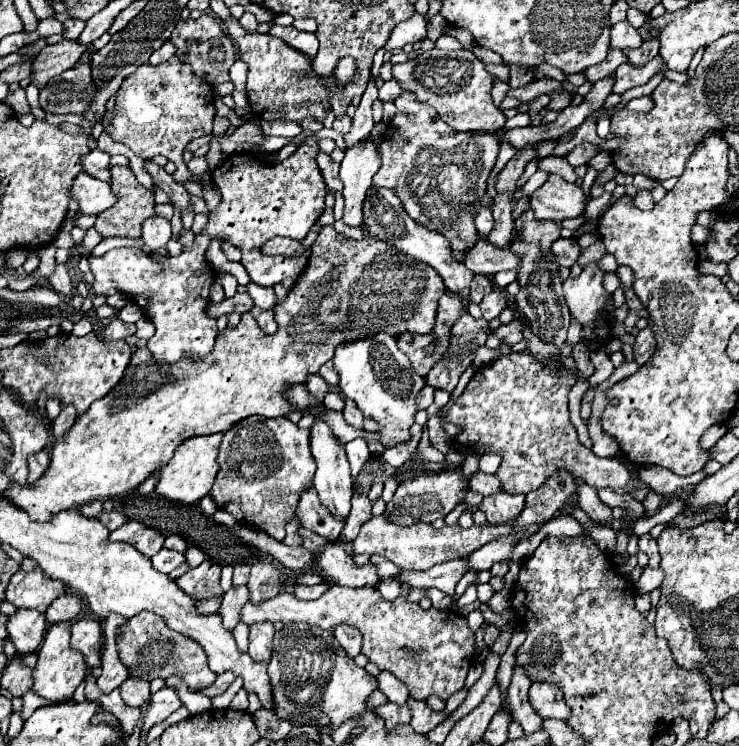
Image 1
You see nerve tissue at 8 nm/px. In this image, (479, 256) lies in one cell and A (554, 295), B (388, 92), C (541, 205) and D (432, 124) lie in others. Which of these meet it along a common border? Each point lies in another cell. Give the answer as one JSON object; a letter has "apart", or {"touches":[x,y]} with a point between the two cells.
{"A":{"touches":[516,256]},"B":"apart","C":"apart","D":{"touches":[468,249]}}

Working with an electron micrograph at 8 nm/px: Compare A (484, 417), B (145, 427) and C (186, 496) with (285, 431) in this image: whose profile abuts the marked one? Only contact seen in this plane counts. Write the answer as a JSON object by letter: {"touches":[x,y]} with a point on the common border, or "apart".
{"A":"apart","B":{"touches":[253,414]},"C":{"touches":[216,462]}}

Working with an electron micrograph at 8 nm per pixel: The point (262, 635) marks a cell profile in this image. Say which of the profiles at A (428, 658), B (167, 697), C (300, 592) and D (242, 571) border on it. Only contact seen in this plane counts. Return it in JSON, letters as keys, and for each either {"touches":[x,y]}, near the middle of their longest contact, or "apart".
{"A":{"touches":[262,621]},"B":"apart","C":"apart","D":"apart"}

